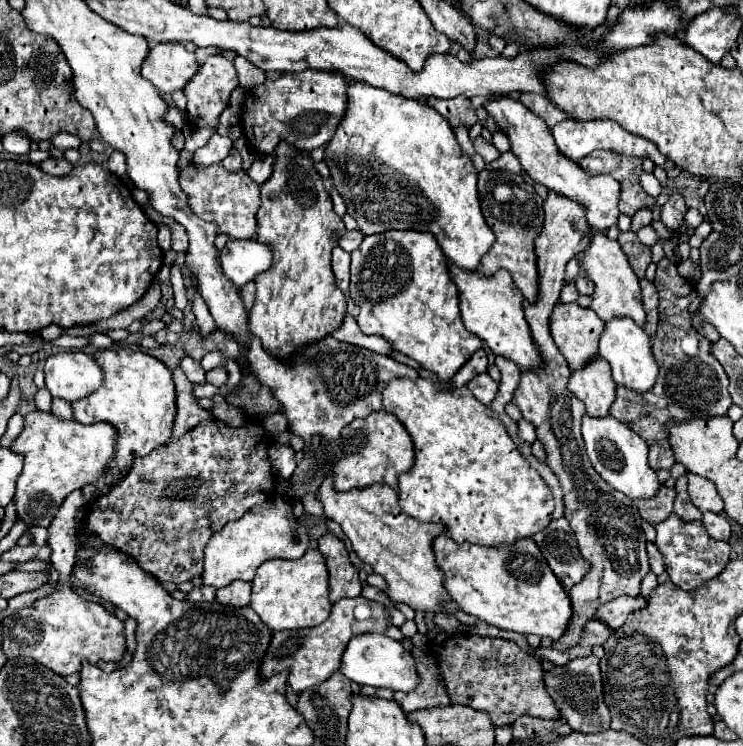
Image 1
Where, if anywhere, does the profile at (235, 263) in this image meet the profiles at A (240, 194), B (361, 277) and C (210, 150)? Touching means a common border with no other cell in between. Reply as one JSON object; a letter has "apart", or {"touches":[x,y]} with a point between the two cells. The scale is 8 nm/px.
{"A":{"touches":[239,239]},"B":"apart","C":"apart"}

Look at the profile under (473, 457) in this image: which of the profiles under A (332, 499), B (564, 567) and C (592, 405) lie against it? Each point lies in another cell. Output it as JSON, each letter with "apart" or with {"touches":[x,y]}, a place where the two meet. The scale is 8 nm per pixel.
{"A":{"touches":[414,516]},"B":{"touches":[541,530]},"C":"apart"}

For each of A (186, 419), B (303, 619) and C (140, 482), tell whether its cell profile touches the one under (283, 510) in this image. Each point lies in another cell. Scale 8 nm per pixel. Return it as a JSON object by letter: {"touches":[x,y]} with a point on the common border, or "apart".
{"A":"apart","B":{"touches":[276,559]},"C":{"touches":[225,524]}}

